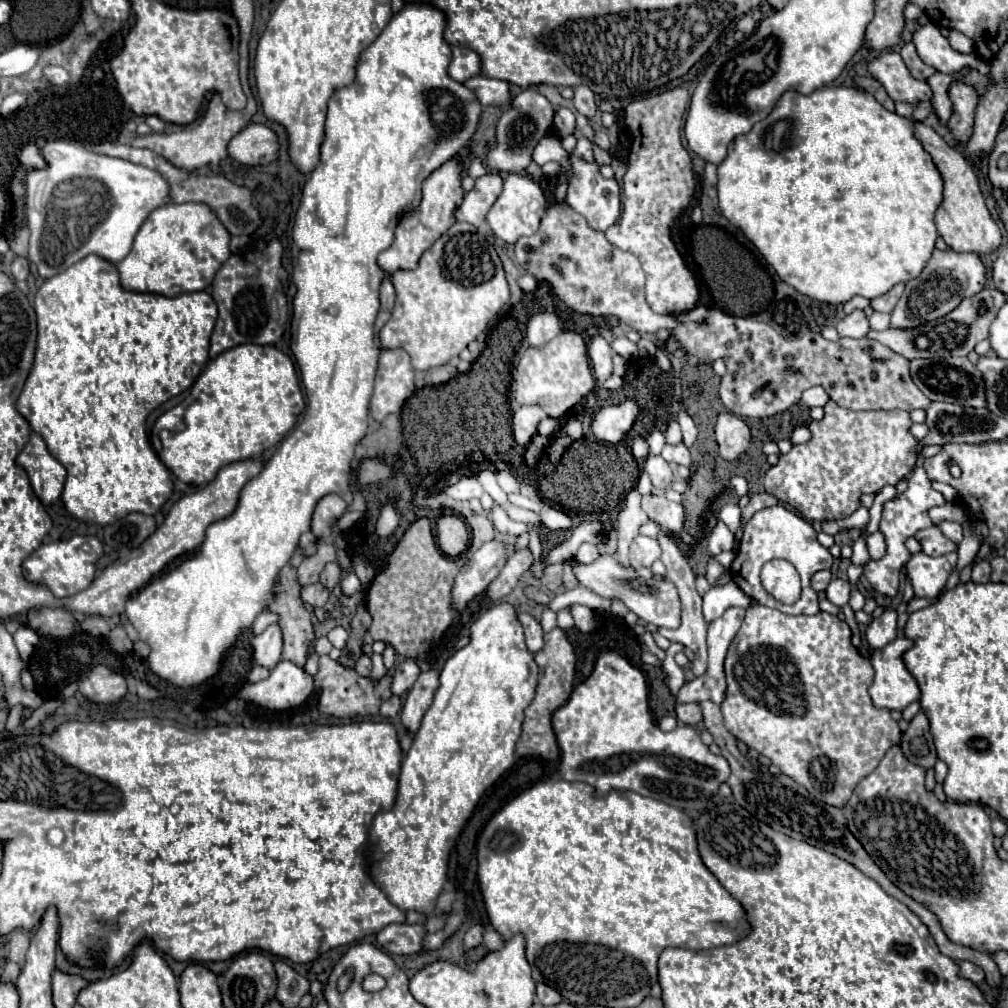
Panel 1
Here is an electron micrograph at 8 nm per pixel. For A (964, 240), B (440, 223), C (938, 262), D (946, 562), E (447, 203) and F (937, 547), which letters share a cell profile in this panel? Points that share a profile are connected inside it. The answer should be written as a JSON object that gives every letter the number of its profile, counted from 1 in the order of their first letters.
{"A":1,"B":2,"C":3,"D":4,"E":2,"F":5}

